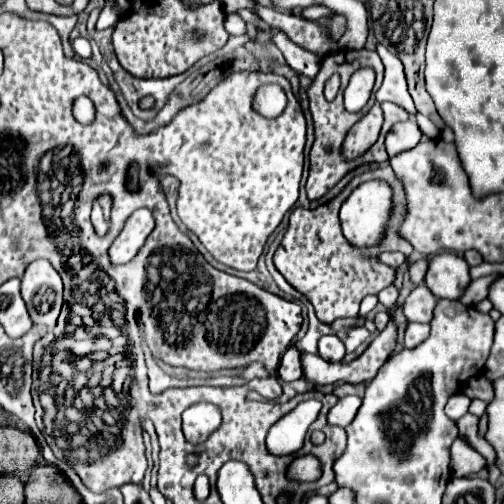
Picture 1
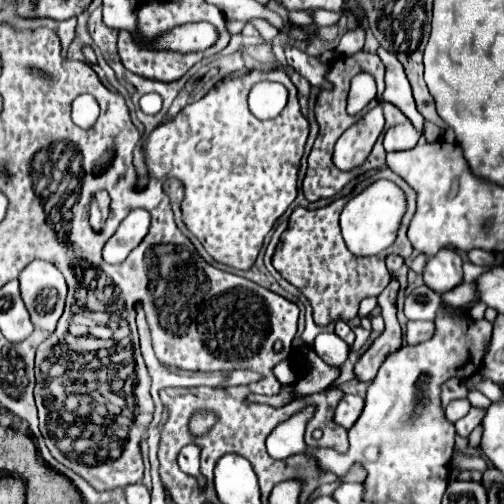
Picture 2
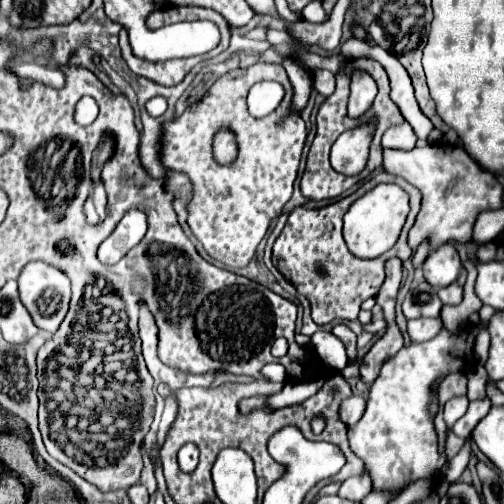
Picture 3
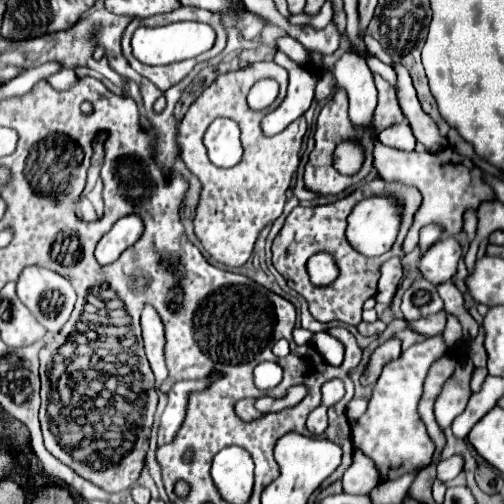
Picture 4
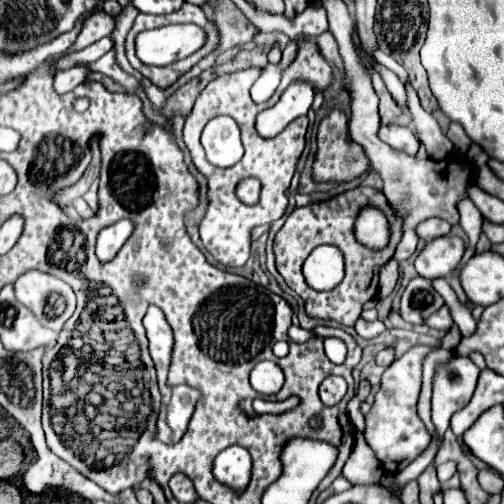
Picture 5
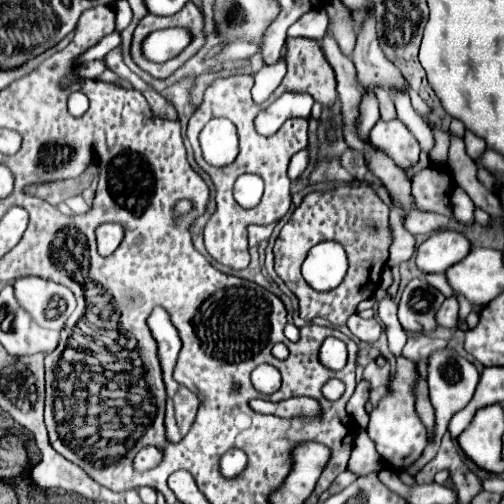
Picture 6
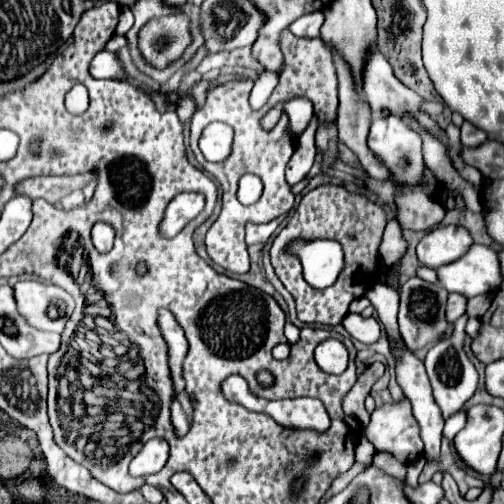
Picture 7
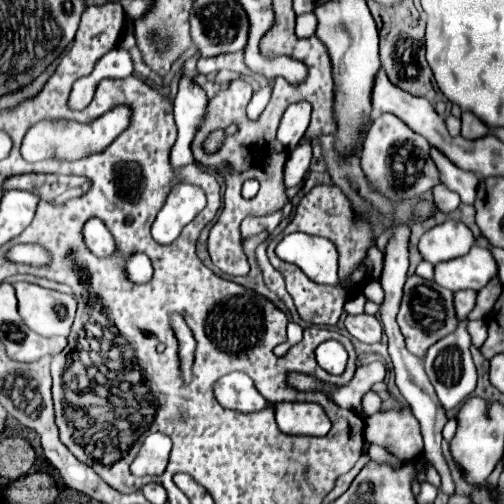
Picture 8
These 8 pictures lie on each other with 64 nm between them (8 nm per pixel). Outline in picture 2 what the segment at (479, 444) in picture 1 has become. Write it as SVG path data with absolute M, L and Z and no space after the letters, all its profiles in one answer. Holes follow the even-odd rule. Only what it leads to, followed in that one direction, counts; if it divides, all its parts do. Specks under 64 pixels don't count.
M470 408L470 412L454 424L454 426L456 426L456 432L458 432L460 436L468 436L468 434L482 422L482 418L484 418L484 410L480 410L480 408Z

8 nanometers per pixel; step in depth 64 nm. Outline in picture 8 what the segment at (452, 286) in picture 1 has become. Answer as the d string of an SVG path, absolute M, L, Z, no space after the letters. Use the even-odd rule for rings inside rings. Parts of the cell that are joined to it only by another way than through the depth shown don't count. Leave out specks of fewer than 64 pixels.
M448 220L444 224L438 224L430 228L418 244L418 250L422 258L430 264L454 260L458 256L468 254L468 250L474 246L474 236L470 228L462 222Z

